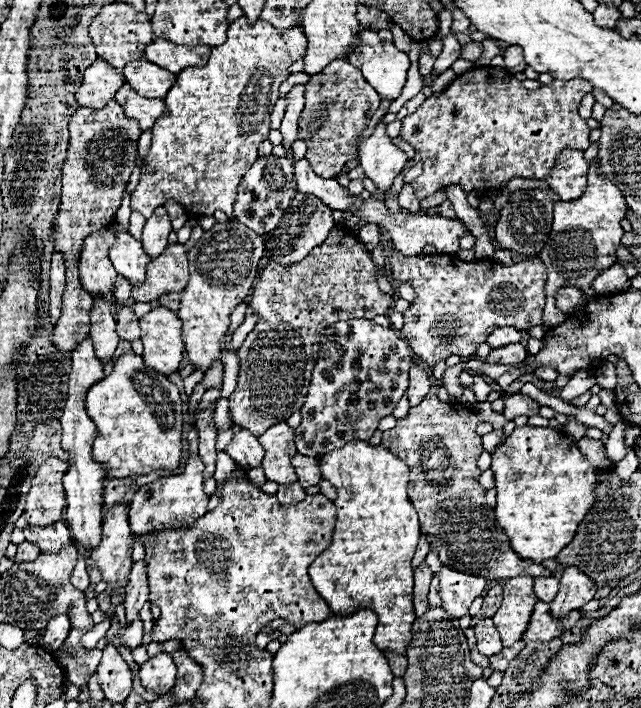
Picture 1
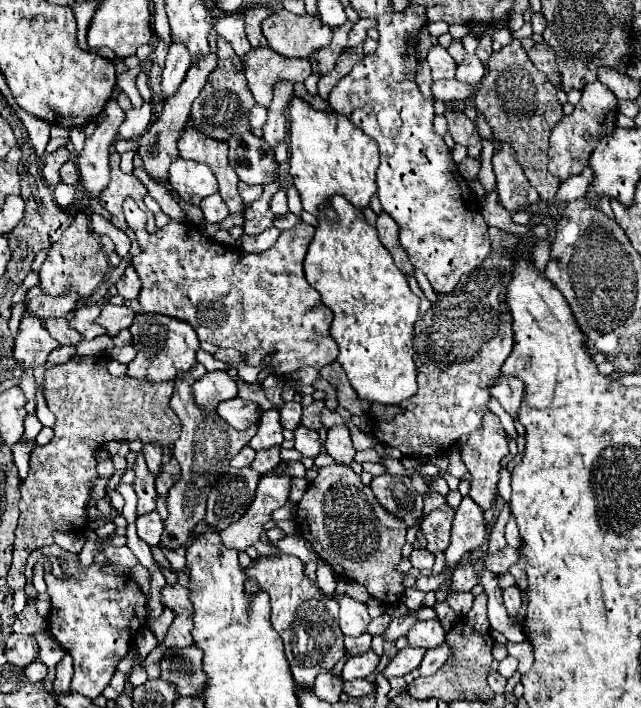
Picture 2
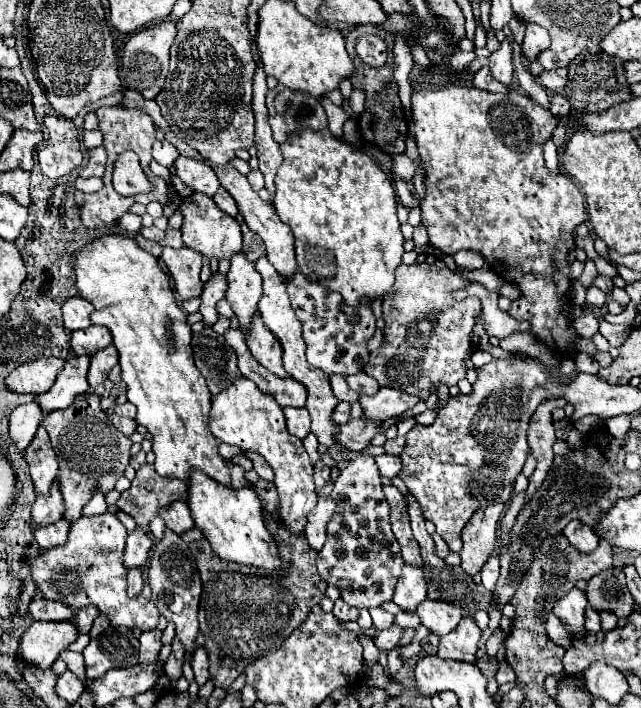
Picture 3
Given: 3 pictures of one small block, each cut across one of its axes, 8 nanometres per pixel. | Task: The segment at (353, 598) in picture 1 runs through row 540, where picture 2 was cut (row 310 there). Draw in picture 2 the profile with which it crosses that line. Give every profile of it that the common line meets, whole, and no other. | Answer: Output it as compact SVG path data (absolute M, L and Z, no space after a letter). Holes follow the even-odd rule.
M350 202L334 210L338 220L320 218L304 258L306 280L320 292L322 302L334 314L330 336L338 344L338 362L358 398L378 404L400 404L418 390L412 340L420 298L410 292L406 276L396 268L362 212Z

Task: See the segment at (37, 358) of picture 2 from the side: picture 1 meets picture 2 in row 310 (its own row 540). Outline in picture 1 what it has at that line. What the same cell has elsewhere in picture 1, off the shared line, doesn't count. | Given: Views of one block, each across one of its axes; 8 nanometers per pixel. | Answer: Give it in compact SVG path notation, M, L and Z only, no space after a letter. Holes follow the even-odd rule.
M20 542L18 544L18 552L16 552L16 562L24 562L24 560L32 560L40 554L40 548L34 544L34 542Z

